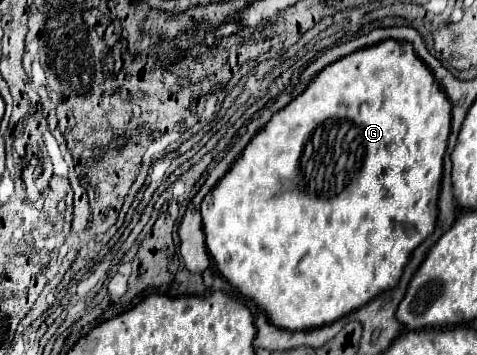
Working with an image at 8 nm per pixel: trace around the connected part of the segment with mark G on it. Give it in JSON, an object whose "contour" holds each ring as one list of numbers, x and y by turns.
{"contour":[[385,40,381,44,361,48,327,68,323,68,311,84,299,94,289,106,277,112,267,126,247,144,241,156,233,162,229,174,221,178,221,182,211,190,201,202,203,230,207,250,217,266,217,270,247,298,255,300,259,308,263,308,275,326,285,330,309,330,317,326,331,324,349,312,365,306,379,292,397,286,403,268,413,254,413,250,433,232,437,218,437,198,441,188,443,174,443,154,447,148,451,128,451,106,449,98,441,86,437,86,433,72,415,56,415,50,409,42]]}

